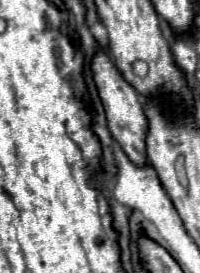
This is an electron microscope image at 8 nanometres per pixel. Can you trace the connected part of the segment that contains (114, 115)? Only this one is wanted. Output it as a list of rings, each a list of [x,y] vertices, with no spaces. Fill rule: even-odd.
[[[99,50],[93,58],[93,76],[95,76],[95,84],[101,96],[101,102],[105,106],[105,114],[107,114],[107,124],[109,130],[115,138],[115,142],[121,146],[121,150],[127,154],[127,158],[135,164],[135,166],[145,166],[147,162],[147,152],[145,152],[145,140],[147,140],[147,116],[143,114],[143,104],[137,96],[137,92],[133,90],[131,84],[125,82],[125,78],[121,76],[121,72],[111,64],[109,56]]]

